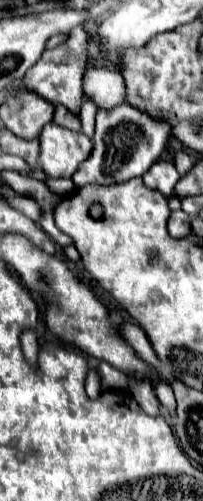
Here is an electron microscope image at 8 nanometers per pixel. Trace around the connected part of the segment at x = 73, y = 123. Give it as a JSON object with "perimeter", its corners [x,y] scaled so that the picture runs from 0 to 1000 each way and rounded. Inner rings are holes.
{"perimeter":[[[296,208],[276,212],[276,224],[266,224],[266,244],[286,251],[315,251],[315,255],[345,255],[345,259],[394,259],[394,236],[365,232],[335,216],[305,216]]]}

